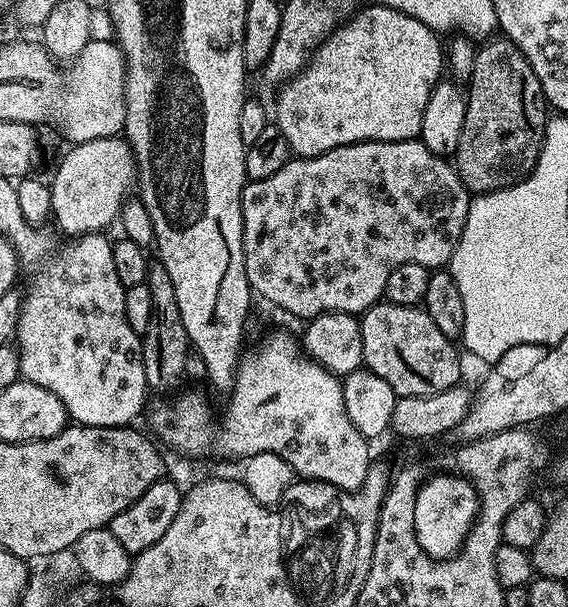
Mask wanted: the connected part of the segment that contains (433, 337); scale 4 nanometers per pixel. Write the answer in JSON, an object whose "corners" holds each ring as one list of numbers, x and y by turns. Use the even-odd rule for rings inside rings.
{"corners":[[377,302,362,313,359,321,364,364,378,378,390,382,397,397,429,396,461,383,455,343,434,326,434,318,423,307]]}

